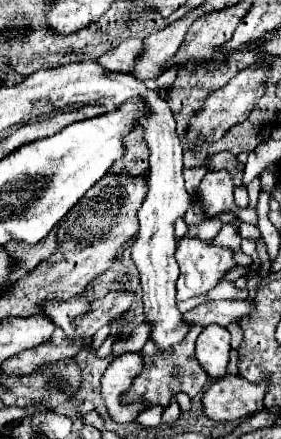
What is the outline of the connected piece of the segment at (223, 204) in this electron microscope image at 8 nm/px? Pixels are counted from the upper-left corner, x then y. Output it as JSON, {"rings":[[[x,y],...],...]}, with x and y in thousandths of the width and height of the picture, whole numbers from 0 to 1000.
{"rings":[[[804,387],[740,392],[705,424],[705,446],[719,451],[719,460],[733,460],[733,492],[762,497],[797,478],[847,483],[854,474],[833,465],[826,437],[833,437],[826,401]]]}

